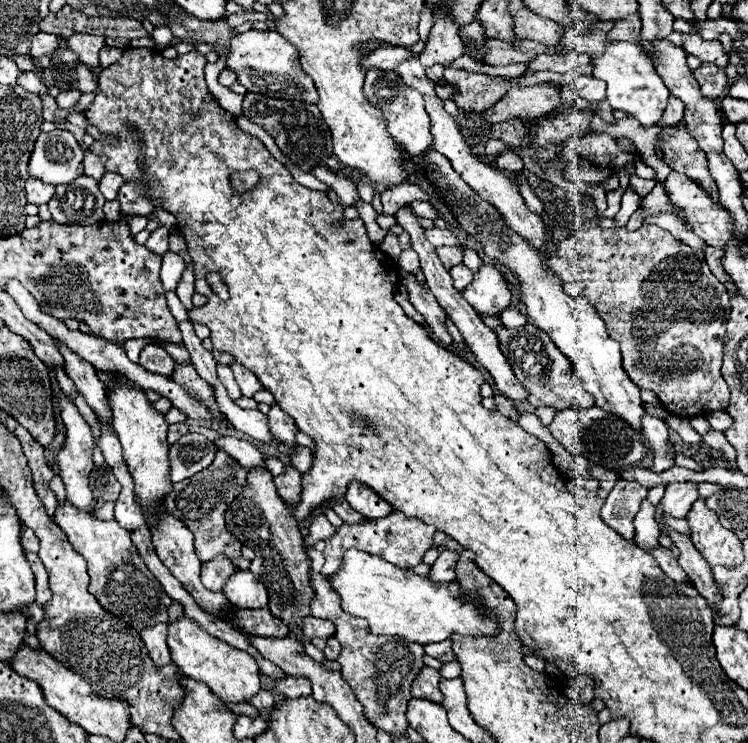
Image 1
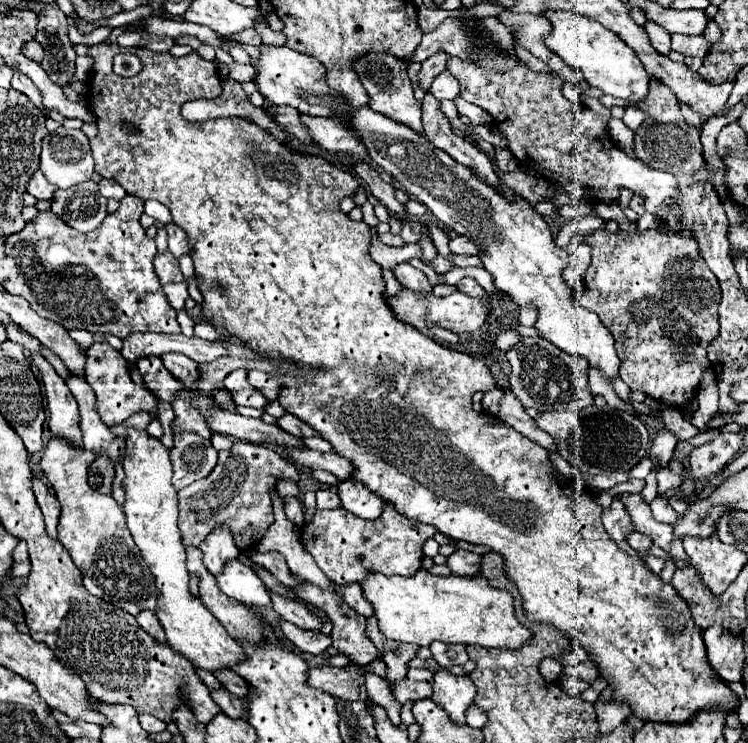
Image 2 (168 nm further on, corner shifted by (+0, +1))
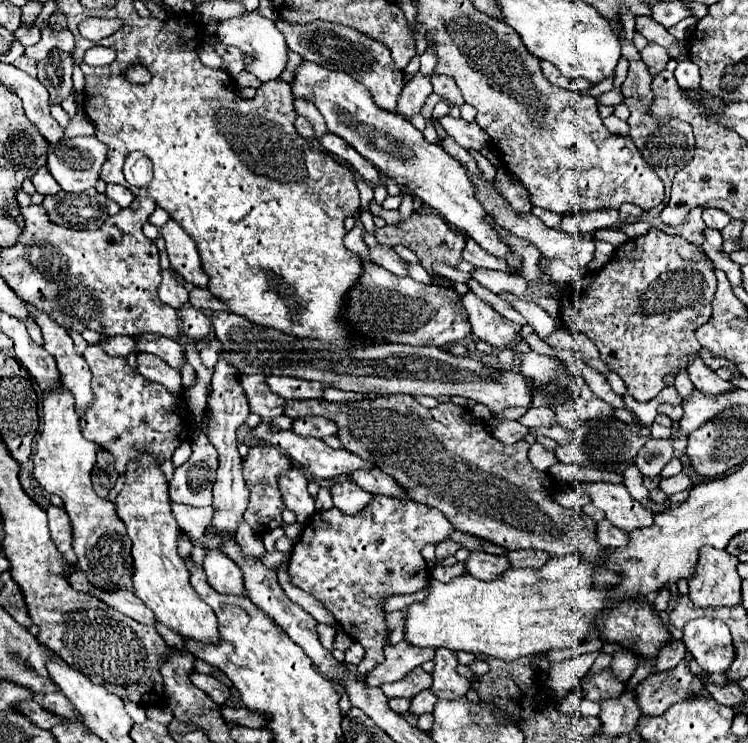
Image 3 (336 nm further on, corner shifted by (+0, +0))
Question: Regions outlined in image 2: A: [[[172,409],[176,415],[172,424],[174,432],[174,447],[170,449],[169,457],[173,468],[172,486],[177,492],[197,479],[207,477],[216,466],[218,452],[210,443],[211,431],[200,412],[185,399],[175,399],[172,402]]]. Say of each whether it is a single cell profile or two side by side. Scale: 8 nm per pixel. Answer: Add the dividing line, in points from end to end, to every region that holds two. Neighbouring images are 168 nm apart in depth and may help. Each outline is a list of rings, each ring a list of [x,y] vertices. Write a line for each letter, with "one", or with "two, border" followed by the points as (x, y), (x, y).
A: two, border (174, 433), (176, 431), (192, 431), (208, 440)

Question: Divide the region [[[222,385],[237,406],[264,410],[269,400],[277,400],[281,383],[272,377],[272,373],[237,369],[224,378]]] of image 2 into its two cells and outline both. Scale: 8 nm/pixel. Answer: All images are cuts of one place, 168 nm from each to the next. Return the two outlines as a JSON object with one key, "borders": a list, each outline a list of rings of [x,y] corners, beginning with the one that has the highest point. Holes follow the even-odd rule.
{"borders":[[[[237,369],[223,380],[223,387],[228,389],[234,403],[237,406],[255,407],[264,410],[267,406],[268,399],[260,394],[260,391],[248,384],[247,371],[245,369]]],[[[251,369],[247,372],[248,384],[255,387],[268,400],[277,400],[281,383],[272,377],[272,373],[266,373],[257,369]]]]}

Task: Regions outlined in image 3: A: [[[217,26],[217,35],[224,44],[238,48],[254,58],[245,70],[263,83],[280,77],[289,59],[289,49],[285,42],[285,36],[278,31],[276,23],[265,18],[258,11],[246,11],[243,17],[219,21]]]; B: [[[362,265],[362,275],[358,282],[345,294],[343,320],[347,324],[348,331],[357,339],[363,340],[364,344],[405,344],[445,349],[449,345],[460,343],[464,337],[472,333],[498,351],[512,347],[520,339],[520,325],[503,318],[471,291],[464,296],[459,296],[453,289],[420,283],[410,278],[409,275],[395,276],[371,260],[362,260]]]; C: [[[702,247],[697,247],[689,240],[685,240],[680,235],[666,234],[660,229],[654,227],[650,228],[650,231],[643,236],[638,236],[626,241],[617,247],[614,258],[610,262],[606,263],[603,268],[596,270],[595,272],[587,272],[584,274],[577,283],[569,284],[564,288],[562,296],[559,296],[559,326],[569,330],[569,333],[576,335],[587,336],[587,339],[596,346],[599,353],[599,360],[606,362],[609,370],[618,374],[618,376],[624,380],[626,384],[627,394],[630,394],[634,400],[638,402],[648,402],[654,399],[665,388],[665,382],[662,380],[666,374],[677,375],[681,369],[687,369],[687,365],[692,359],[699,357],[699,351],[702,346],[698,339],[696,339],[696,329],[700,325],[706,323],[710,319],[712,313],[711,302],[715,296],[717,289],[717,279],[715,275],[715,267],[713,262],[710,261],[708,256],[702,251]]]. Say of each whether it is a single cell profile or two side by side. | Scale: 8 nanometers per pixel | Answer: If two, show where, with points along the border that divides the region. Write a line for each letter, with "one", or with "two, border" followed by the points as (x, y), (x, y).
A: one
B: two, border (461, 296), (460, 304), (467, 314), (467, 322), (471, 332)
C: one

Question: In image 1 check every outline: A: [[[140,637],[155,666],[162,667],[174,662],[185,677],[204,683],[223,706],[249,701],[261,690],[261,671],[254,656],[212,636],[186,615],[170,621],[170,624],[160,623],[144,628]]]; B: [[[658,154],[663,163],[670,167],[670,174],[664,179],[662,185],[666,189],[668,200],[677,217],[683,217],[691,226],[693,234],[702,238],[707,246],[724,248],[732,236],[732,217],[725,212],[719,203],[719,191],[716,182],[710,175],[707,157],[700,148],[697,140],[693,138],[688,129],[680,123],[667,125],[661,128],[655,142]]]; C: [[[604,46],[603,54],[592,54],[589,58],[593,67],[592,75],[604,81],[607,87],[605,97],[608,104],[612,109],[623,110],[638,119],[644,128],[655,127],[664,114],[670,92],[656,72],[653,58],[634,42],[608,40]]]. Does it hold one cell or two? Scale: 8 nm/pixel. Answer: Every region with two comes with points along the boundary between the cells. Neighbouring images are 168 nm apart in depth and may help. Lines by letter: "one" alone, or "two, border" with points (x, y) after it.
A: two, border (167, 624), (165, 642), (171, 661)
B: two, border (671, 171), (674, 170), (685, 174), (713, 202), (718, 203)
C: one

